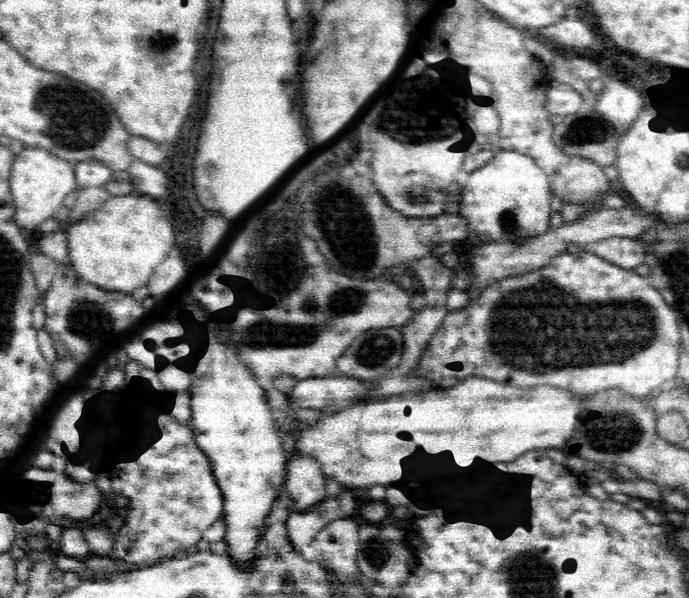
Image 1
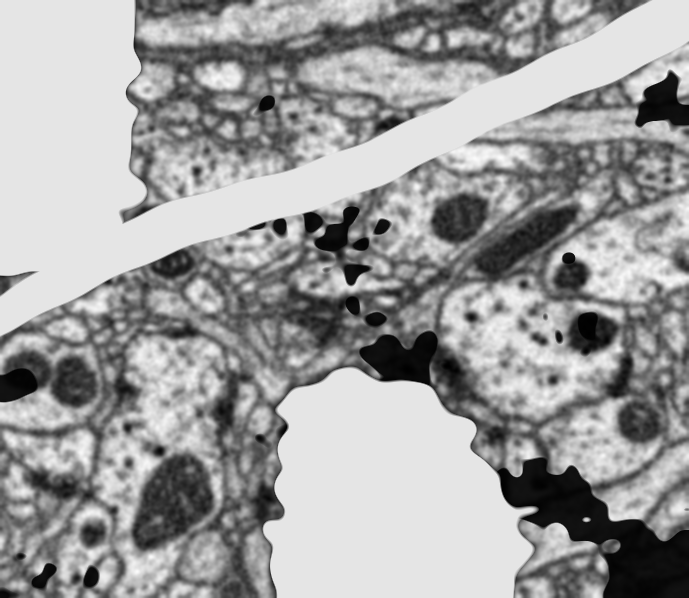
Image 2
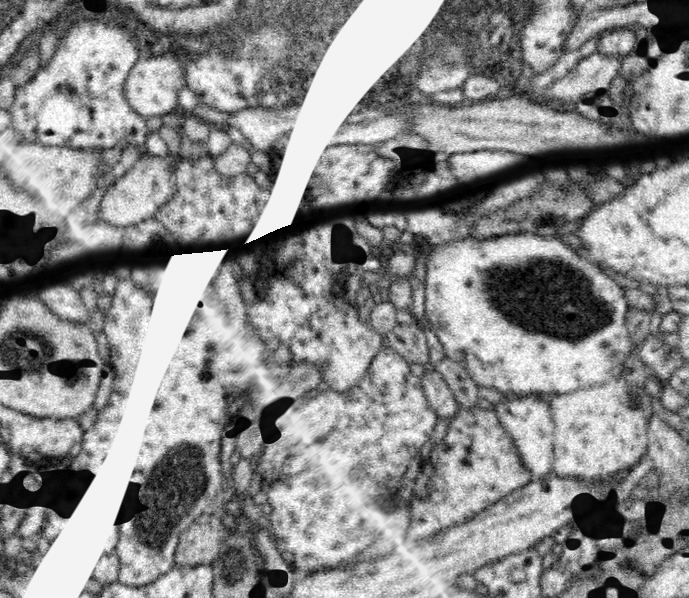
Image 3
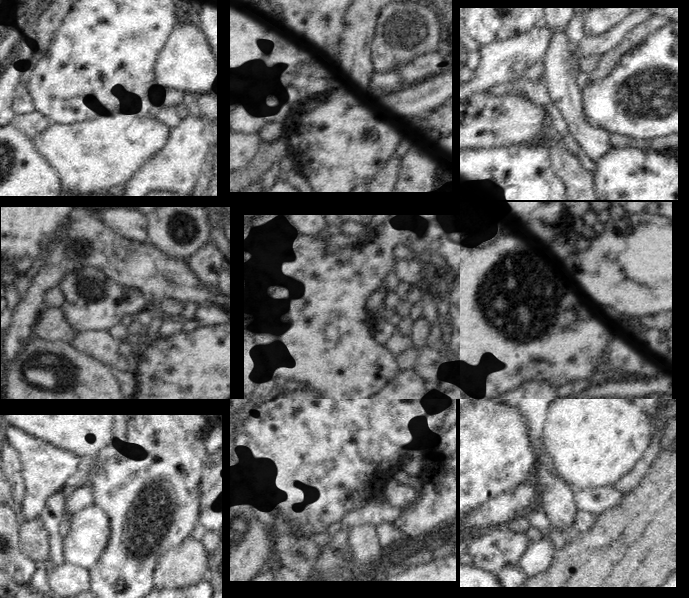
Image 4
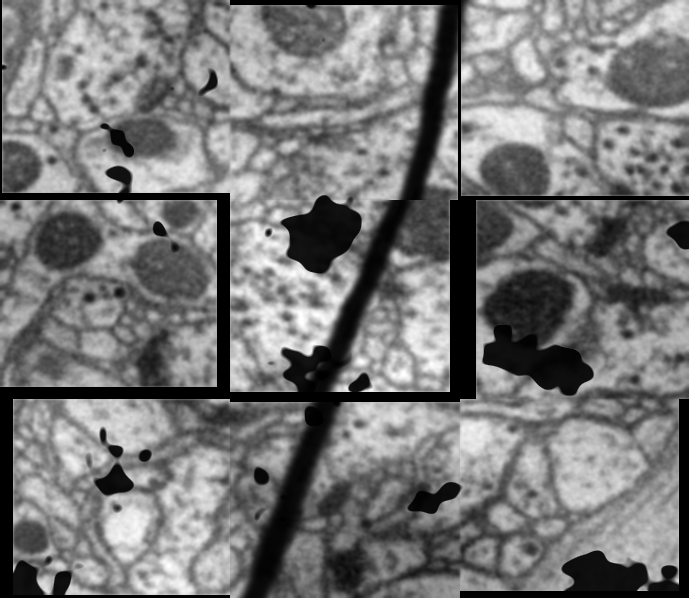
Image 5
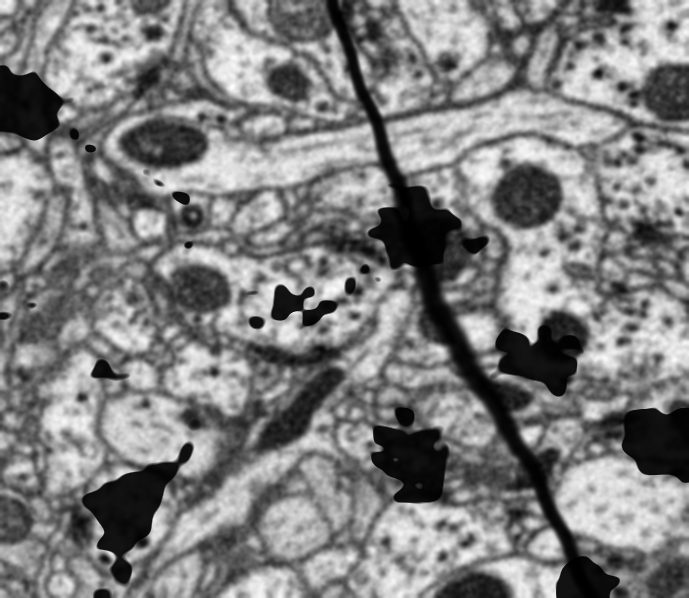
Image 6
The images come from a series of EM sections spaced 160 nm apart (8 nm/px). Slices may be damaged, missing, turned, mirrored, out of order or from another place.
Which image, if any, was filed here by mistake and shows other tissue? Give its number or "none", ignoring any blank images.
1

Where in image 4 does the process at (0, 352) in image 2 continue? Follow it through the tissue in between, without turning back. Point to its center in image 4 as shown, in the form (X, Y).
(50, 383)

